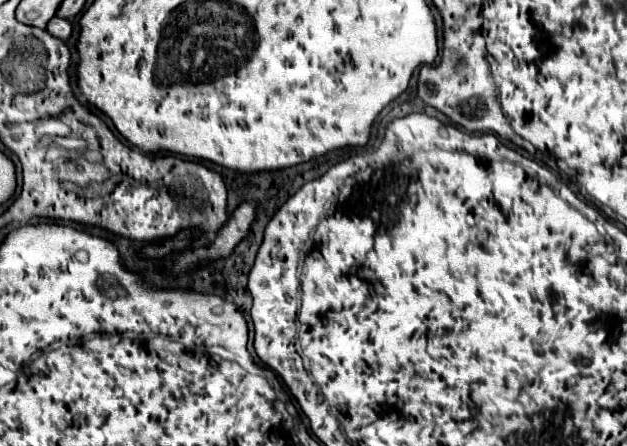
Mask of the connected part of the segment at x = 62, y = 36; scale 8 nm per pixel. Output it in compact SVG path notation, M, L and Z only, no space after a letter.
M51 18L47 28L45 28L51 36L59 38L59 40L67 40L71 36L71 30L73 30L73 24L63 20L63 18Z

